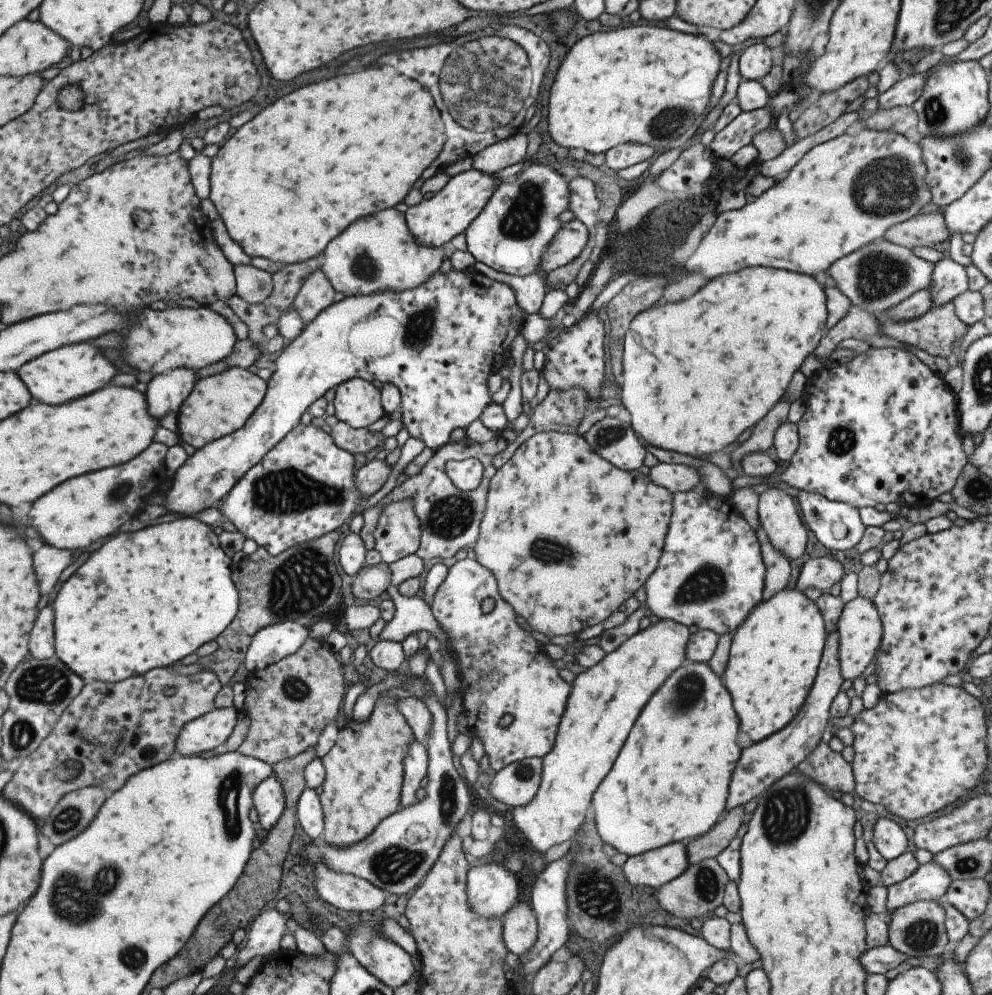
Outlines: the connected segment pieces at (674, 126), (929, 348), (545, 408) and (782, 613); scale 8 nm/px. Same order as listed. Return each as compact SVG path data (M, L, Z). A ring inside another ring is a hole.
M639 24L639 26L623 25L622 28L616 27L615 30L595 32L581 38L569 48L565 58L561 60L561 64L559 64L559 68L557 68L557 72L555 72L553 77L553 84L549 88L547 122L551 140L555 144L559 144L559 146L564 146L568 149L583 148L585 152L591 154L604 153L611 147L616 147L618 144L623 143L646 144L654 148L654 150L664 148L671 140L681 136L694 120L704 113L710 102L711 84L713 84L715 75L718 73L720 62L719 52L715 50L712 43L702 34L683 33L667 27L643 26L643 24Z
M947 302L935 310L930 310L919 316L919 318L912 318L911 320L903 320L903 322L893 322L885 316L885 311L878 315L879 320L879 334L886 338L893 338L897 342L906 343L910 346L915 346L918 350L927 352L930 356L941 357L951 360L951 346L955 340L961 339L968 328L961 320L959 320L954 312L952 302Z
M581 388L567 390L548 390L546 396L536 404L528 417L528 423L515 436L515 440L506 443L506 447L493 456L491 464L498 469L505 464L517 447L535 433L557 431L575 433L579 422L585 415L587 394Z
M795 588L760 600L732 632L722 683L731 695L739 728L751 742L781 730L799 712L815 680L825 636L819 608Z

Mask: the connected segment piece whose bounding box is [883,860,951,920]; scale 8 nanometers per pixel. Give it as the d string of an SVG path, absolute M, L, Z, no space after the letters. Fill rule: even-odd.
M933 860L918 865L915 872L905 880L886 887L887 908L883 917L889 920L893 910L917 900L942 902L949 884L951 884L951 878Z

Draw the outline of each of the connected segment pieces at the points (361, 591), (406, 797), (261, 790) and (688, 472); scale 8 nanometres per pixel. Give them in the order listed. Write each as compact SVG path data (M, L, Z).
M381 561L372 566L361 567L352 580L351 592L359 600L373 600L390 585L389 565Z
M413 739L413 742L407 746L405 756L403 756L401 796L399 796L401 809L417 802L415 792L422 788L422 780L426 778L427 767L426 748L422 743Z
M275 776L262 780L252 792L252 806L257 812L259 826L271 830L284 807L284 794Z
M658 463L649 469L648 478L670 493L687 492L699 487L699 472L683 464Z

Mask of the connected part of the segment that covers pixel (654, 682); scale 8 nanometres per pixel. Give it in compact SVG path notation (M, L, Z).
M659 619L575 676L553 746L540 758L542 769L537 792L529 804L511 810L513 826L537 852L543 854L563 840L572 841L592 794L609 772L637 715L669 674L686 663L685 645L689 635L685 625Z

